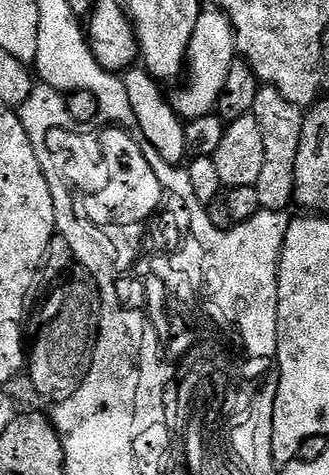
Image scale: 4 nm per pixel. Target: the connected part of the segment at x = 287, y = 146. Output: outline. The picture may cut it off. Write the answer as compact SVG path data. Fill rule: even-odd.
M269 87L259 88L253 115L264 134L264 167L256 186L262 209L289 210L294 201L294 176L296 175L296 151L300 151L300 131L304 116L303 106L288 103L280 91Z

